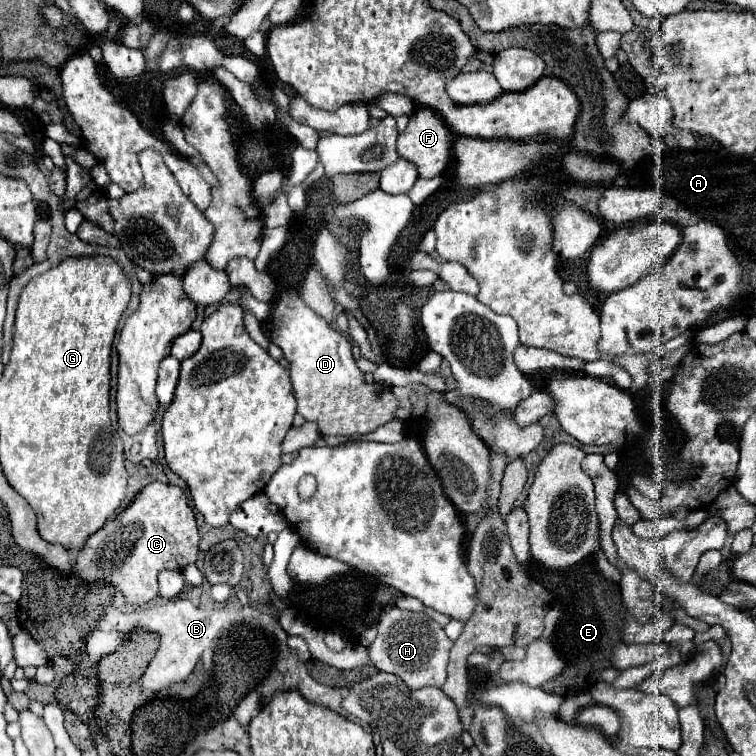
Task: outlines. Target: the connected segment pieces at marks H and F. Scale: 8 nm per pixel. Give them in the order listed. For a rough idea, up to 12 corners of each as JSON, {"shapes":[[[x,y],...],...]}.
{"shapes":[[[383,613],[369,657],[409,689],[445,683],[453,641],[425,613]],[[427,107],[409,117],[399,157],[427,179],[447,169],[453,135]]]}

